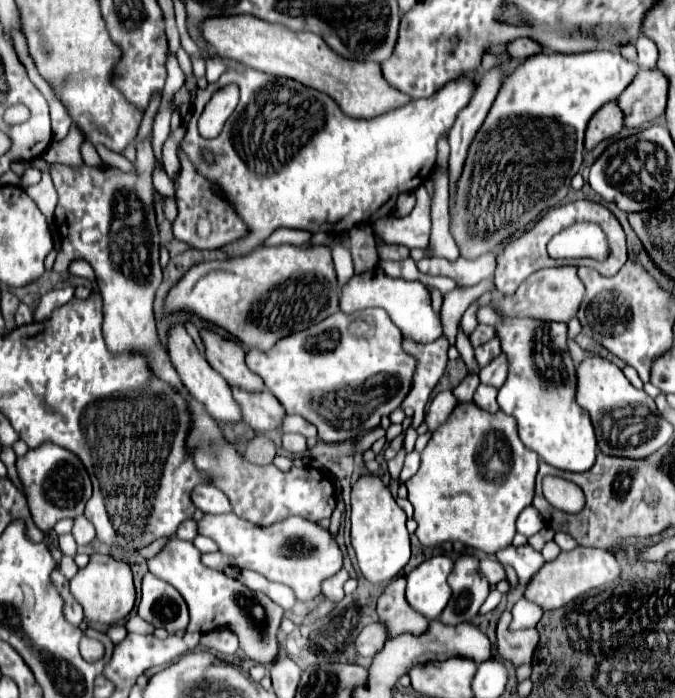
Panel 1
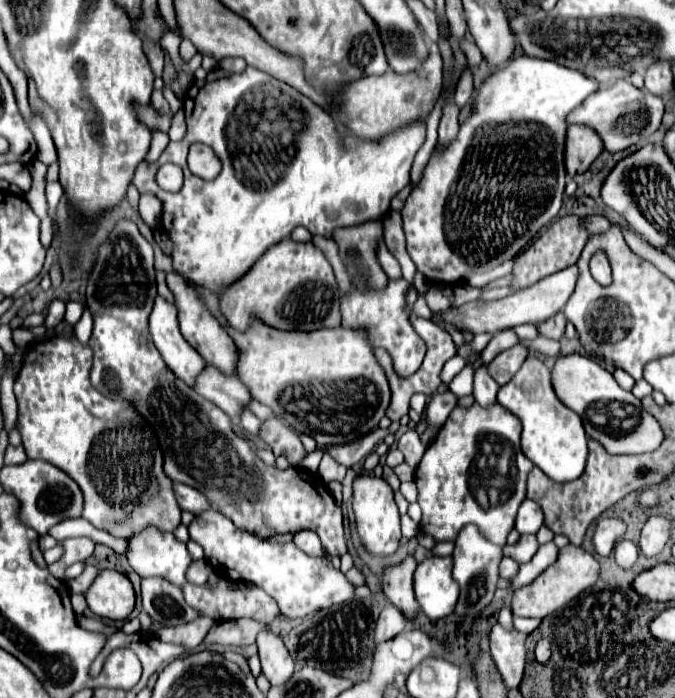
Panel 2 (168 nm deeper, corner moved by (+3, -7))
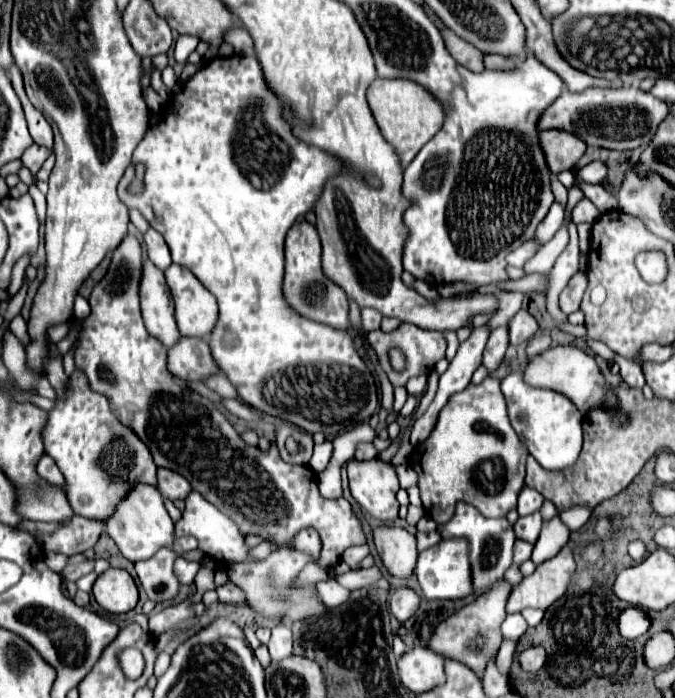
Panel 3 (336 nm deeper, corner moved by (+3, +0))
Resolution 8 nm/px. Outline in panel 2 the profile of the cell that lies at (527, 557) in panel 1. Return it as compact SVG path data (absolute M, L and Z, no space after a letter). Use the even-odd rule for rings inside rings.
M521 536L517 544L503 548L503 556L509 556L515 562L525 564L525 562L529 562L533 558L533 554L537 552L537 548L539 548L539 544L537 544L535 536Z

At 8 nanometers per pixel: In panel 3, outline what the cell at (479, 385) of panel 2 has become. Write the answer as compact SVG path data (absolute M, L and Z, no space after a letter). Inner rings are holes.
M507 325L493 329L491 337L489 337L489 343L485 347L485 353L483 353L483 365L489 371L493 371L501 363L505 351L507 351L507 345L509 345L509 341L507 341Z

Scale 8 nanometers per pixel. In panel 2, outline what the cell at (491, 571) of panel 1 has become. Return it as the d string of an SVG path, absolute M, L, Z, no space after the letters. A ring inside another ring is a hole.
M503 558L499 564L499 576L505 580L511 580L517 574L517 570L519 570L519 564L511 558Z

